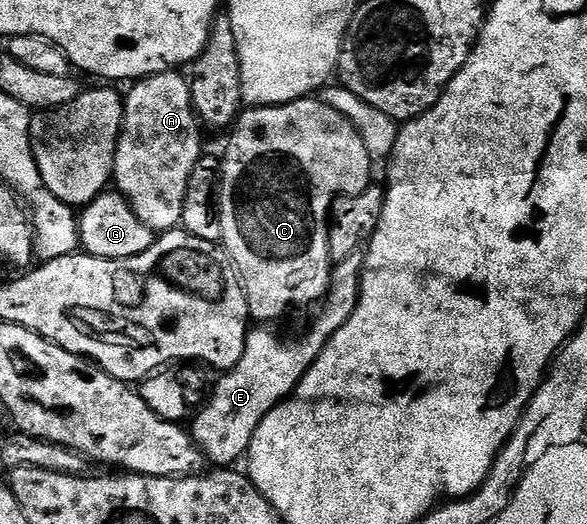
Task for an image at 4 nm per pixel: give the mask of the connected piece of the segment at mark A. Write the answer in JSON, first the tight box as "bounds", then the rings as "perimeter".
{"bounds":[114,70,202,233],"perimeter":[[[179,70],[151,75],[133,82],[124,95],[124,124],[116,141],[116,169],[114,187],[128,198],[134,213],[153,233],[163,233],[181,226],[182,205],[186,201],[186,185],[190,185],[190,173],[202,154],[200,131],[202,124],[192,103],[192,85],[187,74]]]}

